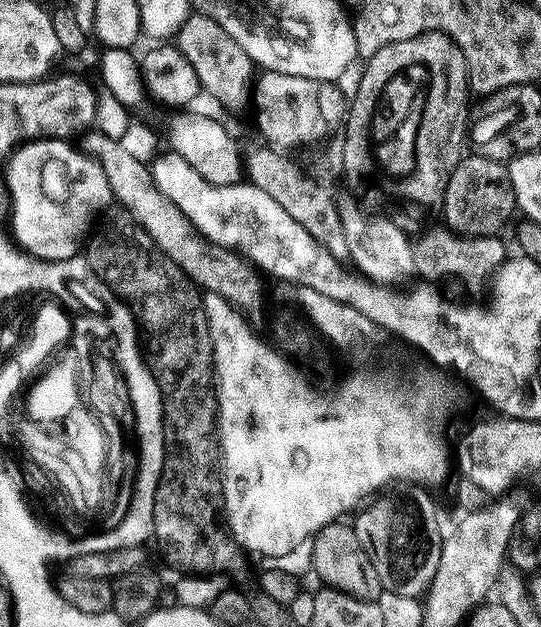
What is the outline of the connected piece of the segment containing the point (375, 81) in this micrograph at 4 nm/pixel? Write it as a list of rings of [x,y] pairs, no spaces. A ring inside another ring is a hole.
[[[423,32],[419,36],[405,38],[377,50],[377,54],[370,56],[366,63],[362,65],[361,70],[367,73],[367,80],[359,76],[357,82],[363,88],[375,88],[375,98],[378,100],[401,100],[401,98],[378,98],[378,96],[380,94],[407,94],[407,90],[421,88],[421,100],[427,102],[425,120],[423,120],[423,128],[421,128],[421,134],[419,134],[419,146],[417,146],[417,154],[421,156],[421,160],[417,162],[417,174],[415,174],[413,182],[409,184],[409,192],[405,194],[409,194],[409,202],[412,205],[442,205],[445,186],[449,186],[449,178],[453,174],[453,170],[465,155],[463,144],[465,148],[465,137],[469,132],[469,104],[467,108],[469,81],[467,78],[467,63],[463,57],[463,52],[458,44],[443,32]]]

